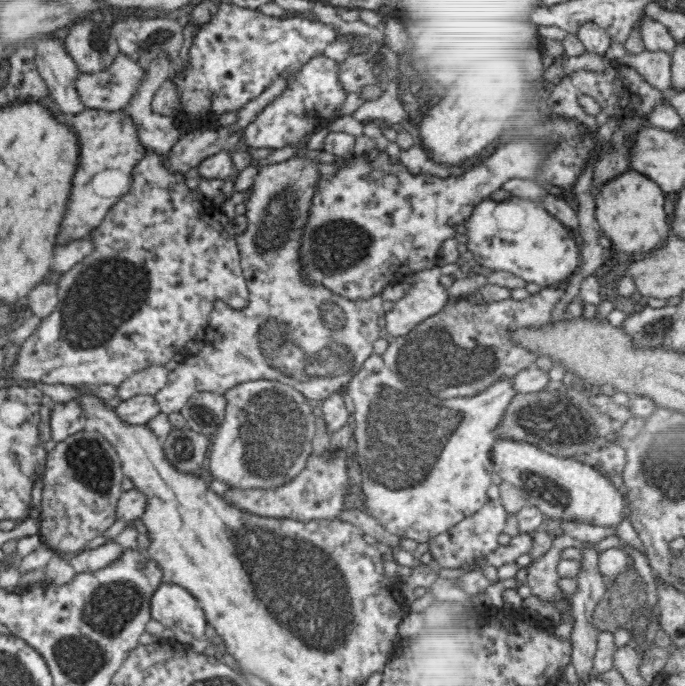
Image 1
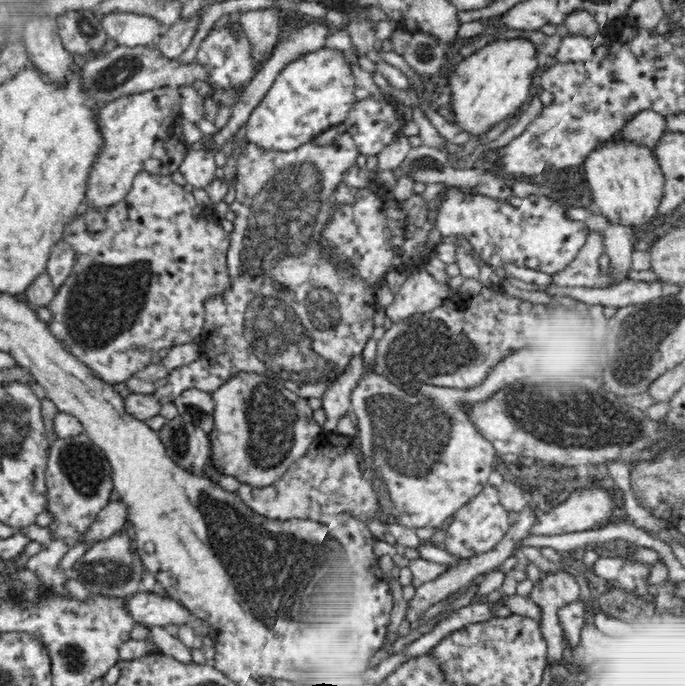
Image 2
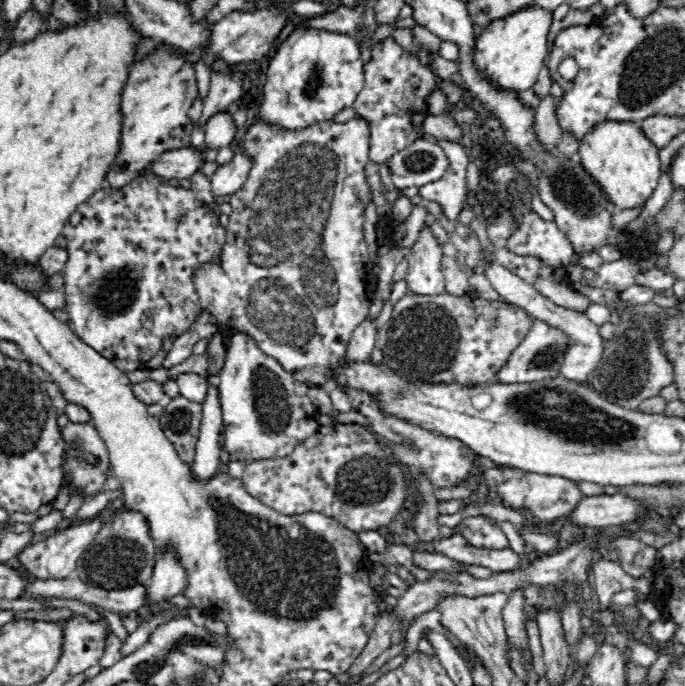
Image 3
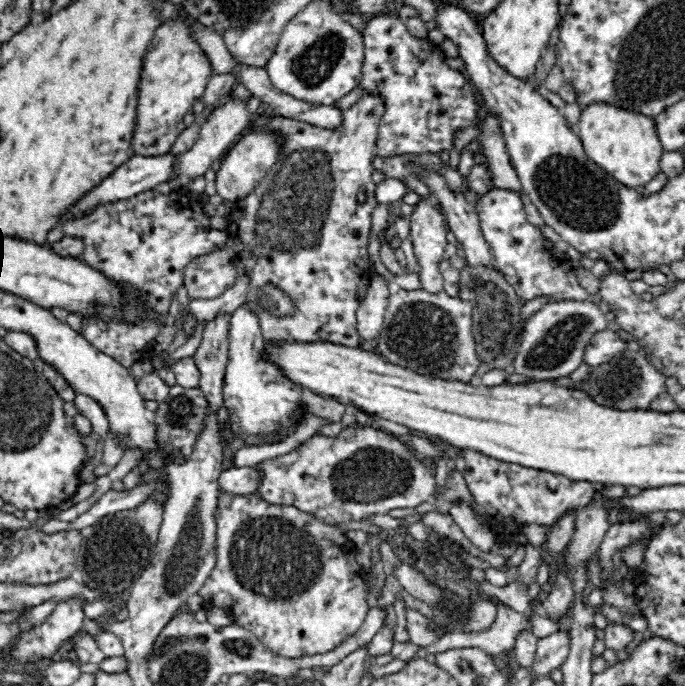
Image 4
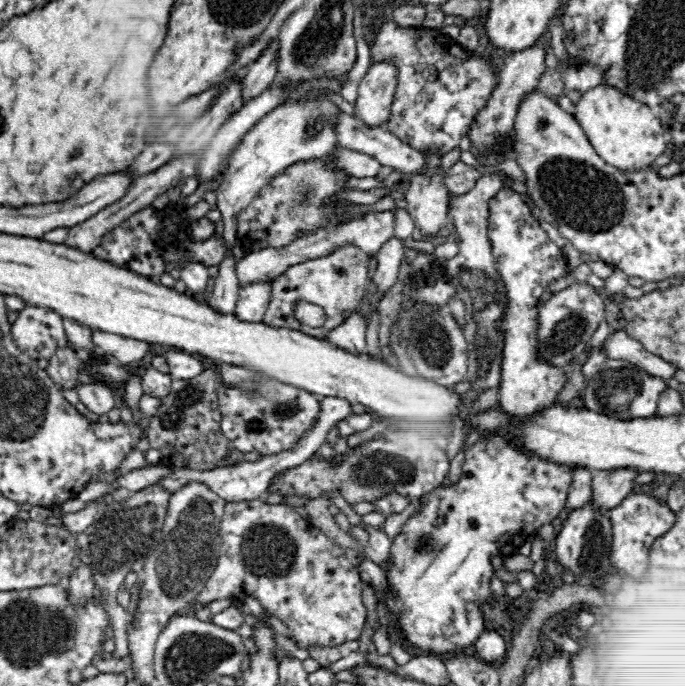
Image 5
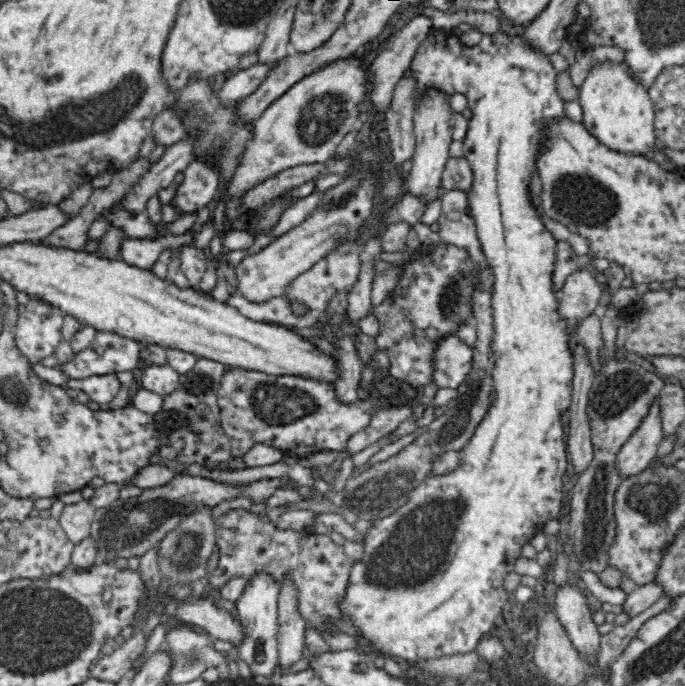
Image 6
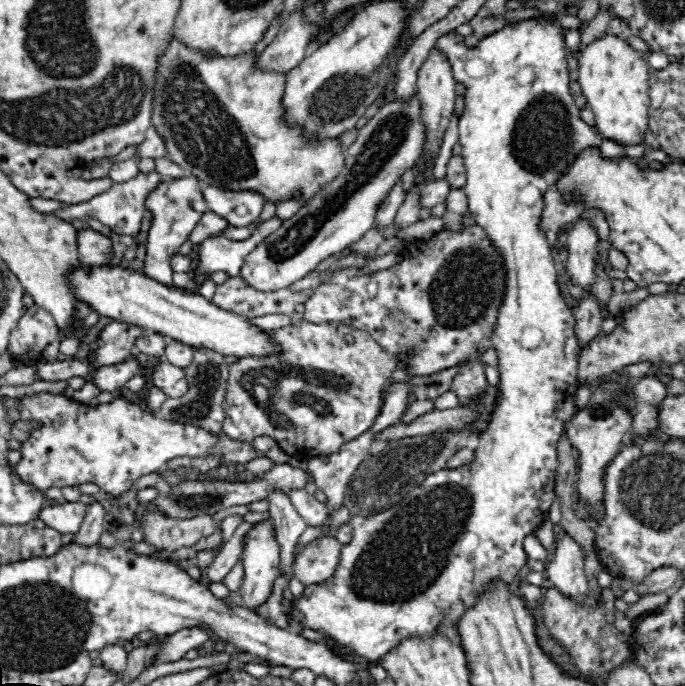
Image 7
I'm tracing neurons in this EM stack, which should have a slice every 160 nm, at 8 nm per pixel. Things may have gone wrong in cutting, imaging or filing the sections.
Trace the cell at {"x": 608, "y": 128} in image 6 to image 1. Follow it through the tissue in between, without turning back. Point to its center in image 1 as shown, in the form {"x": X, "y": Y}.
{"x": 632, "y": 210}

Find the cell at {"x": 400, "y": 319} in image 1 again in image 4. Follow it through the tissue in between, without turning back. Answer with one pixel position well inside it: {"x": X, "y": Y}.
{"x": 428, "y": 234}

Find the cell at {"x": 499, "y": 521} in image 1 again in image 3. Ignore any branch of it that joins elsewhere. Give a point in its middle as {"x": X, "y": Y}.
{"x": 483, "y": 533}

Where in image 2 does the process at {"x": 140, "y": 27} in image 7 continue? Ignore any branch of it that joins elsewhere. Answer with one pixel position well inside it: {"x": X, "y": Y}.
{"x": 21, "y": 176}

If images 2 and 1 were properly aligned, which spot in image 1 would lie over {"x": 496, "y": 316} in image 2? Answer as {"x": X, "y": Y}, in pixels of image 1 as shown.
{"x": 493, "y": 323}

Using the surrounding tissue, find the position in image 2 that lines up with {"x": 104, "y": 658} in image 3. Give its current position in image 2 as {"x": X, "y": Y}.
{"x": 101, "y": 665}

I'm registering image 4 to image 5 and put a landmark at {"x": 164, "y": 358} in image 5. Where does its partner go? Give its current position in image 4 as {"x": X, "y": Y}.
{"x": 164, "y": 358}

